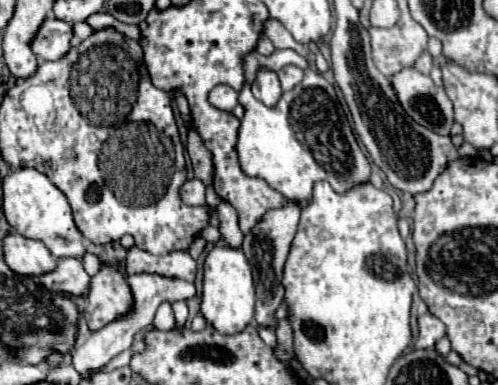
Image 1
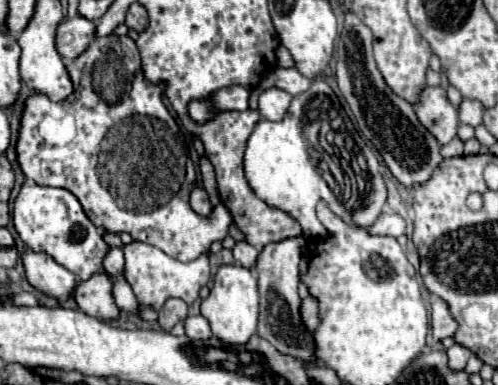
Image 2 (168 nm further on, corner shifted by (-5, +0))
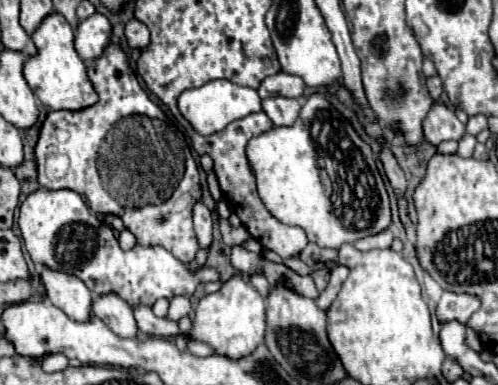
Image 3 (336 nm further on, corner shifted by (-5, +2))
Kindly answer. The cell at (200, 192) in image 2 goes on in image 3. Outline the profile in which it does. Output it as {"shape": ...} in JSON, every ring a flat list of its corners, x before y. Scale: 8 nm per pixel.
{"shape":[[197,202,193,208,193,220,195,220,195,234,199,240,199,248,209,248,213,242,211,236,211,214,203,202]]}

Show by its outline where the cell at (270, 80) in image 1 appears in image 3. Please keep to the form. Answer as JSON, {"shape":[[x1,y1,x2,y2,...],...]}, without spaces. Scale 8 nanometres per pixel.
{"shape":[[265,98,263,112,275,126,291,126,299,118,301,102,295,98]]}

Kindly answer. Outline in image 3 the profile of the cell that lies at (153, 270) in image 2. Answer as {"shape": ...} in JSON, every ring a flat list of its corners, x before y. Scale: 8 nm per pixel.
{"shape":[[39,188,37,192,29,194,21,204,19,228,23,244,35,264,77,276,95,296,113,292,131,308,139,304,153,306,159,298,189,298,199,282,219,280,219,272,207,266,197,270,197,274,191,274,187,266,163,246,135,244,135,248,129,252,121,250,113,230,93,216,83,198,73,190]]}

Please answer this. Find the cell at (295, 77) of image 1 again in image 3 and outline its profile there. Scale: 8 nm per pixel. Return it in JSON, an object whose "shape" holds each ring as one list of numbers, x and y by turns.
{"shape":[[287,72,273,74,265,78,259,86,259,96,269,98,269,96,285,96,285,98,299,98,305,90,305,84,299,76,291,76]]}

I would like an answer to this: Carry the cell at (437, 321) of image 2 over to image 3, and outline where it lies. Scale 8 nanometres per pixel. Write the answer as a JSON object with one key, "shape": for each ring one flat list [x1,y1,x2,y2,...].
{"shape":[[443,292,439,306,437,306,437,318,443,320,459,320,467,324,471,314,479,310,481,300,473,294,457,294,457,292]]}

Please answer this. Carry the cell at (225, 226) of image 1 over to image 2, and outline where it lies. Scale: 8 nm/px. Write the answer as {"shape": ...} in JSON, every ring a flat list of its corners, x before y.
{"shape":[[245,240,235,242,233,256,235,256,235,260,237,260,239,264,243,264,245,268,251,268,251,266,255,264,255,256,257,256,257,254,259,254,259,252,257,252,249,242,245,242]]}

